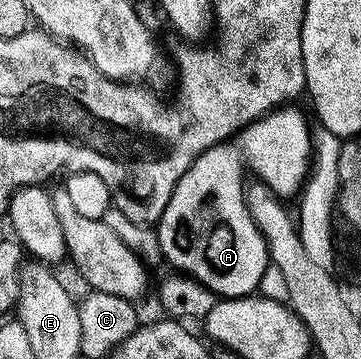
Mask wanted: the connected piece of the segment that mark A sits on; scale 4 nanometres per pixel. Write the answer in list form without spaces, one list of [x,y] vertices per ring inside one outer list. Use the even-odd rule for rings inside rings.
[[[285,105],[277,110],[269,111],[268,114],[261,117],[261,119],[255,119],[249,127],[245,127],[243,131],[239,132],[235,136],[234,141],[225,141],[217,143],[215,147],[211,147],[209,151],[203,151],[196,160],[190,165],[190,169],[186,169],[186,173],[182,173],[182,177],[178,181],[178,185],[174,189],[174,193],[170,197],[170,201],[166,205],[166,209],[162,213],[160,222],[158,224],[158,230],[156,231],[157,239],[160,242],[161,253],[163,255],[163,262],[172,266],[170,268],[175,269],[177,272],[183,273],[191,279],[195,279],[201,283],[206,289],[213,292],[217,297],[223,297],[225,299],[242,299],[251,296],[253,292],[259,288],[260,282],[268,273],[268,267],[270,260],[268,257],[268,242],[262,237],[262,233],[258,229],[258,225],[252,219],[252,214],[248,208],[248,201],[246,198],[246,182],[244,183],[244,163],[257,175],[259,182],[263,186],[268,187],[278,197],[285,197],[284,195],[292,195],[301,190],[305,184],[305,180],[309,176],[310,164],[313,162],[313,145],[312,134],[310,126],[304,120],[304,115],[300,111],[295,111],[295,106]]]

